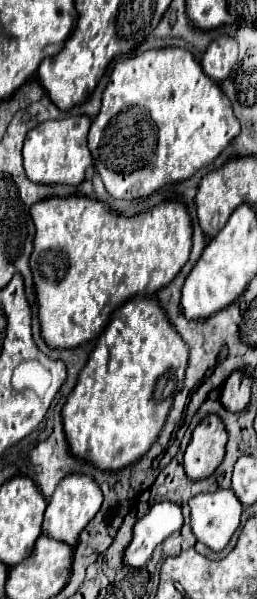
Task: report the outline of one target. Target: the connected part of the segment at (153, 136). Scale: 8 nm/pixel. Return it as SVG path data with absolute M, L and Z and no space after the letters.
M166 47L120 59L114 65L102 95L102 109L90 127L90 151L108 195L112 199L138 199L168 183L190 179L198 169L210 165L238 133L240 121L218 83L204 75L190 51Z

